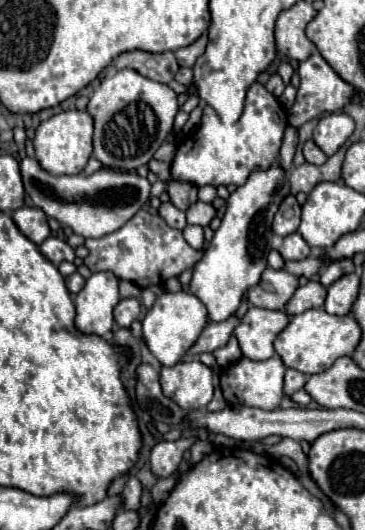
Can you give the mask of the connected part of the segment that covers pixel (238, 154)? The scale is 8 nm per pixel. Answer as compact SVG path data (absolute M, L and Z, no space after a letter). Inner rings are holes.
M254 82L246 92L242 116L232 124L224 124L210 106L204 106L204 116L198 130L182 140L176 150L170 166L172 180L184 180L194 186L242 186L252 170L266 170L276 162L286 126L288 114L284 106L262 84Z

